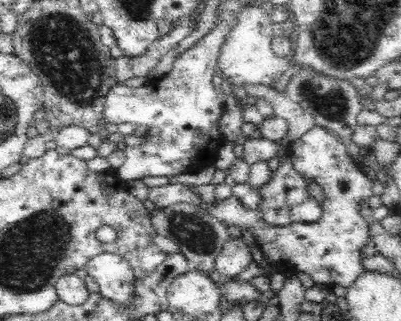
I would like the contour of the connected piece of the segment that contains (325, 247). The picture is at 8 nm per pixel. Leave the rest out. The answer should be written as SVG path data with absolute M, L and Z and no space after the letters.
M315 124L287 149L294 168L311 182L321 185L325 193L325 200L320 203L322 215L315 222L272 226L263 219L262 213L245 207L241 200L233 195L209 205L189 189L191 185L180 183L151 187L148 204L154 208L165 208L178 202L195 205L206 210L208 215L222 222L227 228L231 225L240 228L243 233L249 231L264 255L277 266L281 266L281 270L305 272L317 284L339 284L348 289L363 272L367 272L361 263L361 249L371 241L371 236L369 223L360 213L359 203L373 195L373 175L349 157L345 144L339 138L332 136L327 128L319 124Z

